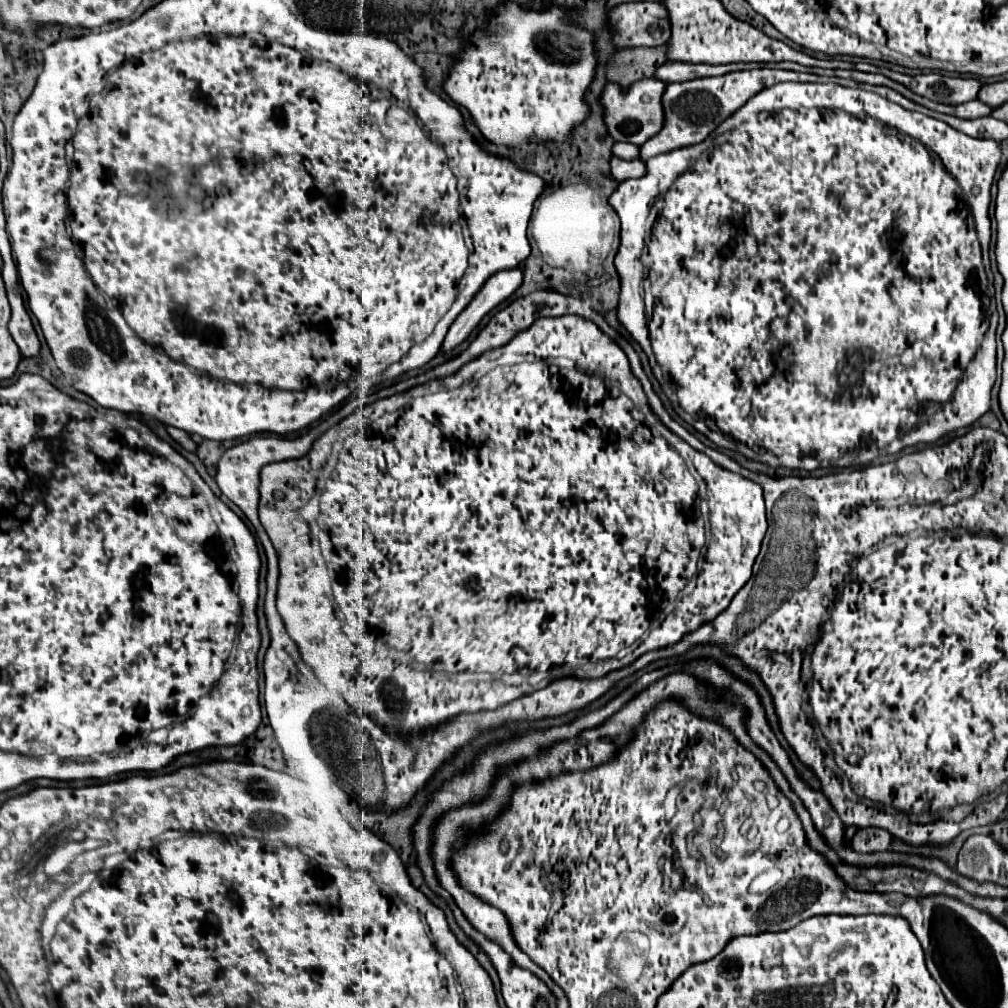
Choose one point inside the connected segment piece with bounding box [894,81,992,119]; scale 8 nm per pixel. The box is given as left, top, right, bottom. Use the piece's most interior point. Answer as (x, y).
(975, 108)

